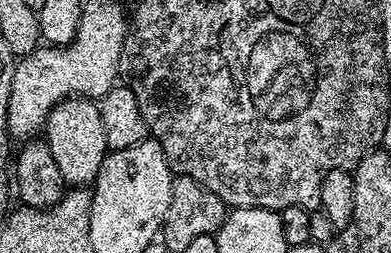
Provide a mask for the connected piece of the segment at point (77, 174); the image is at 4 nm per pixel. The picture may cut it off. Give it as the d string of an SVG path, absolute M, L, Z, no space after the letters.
M73 96L58 103L48 114L46 141L58 172L62 172L62 180L72 188L84 188L95 182L98 168L102 168L102 160L109 153L100 108L91 98Z

